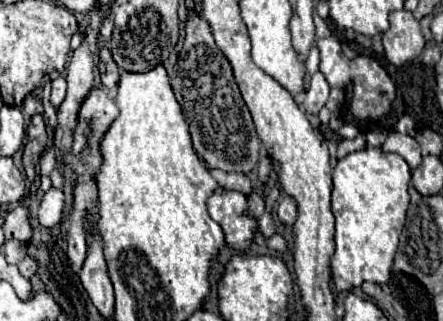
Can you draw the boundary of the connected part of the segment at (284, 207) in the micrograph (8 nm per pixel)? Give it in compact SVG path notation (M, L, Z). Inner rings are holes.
M283 196L277 206L277 220L283 226L293 226L295 218L297 218L297 202L293 202L293 198L289 196Z

